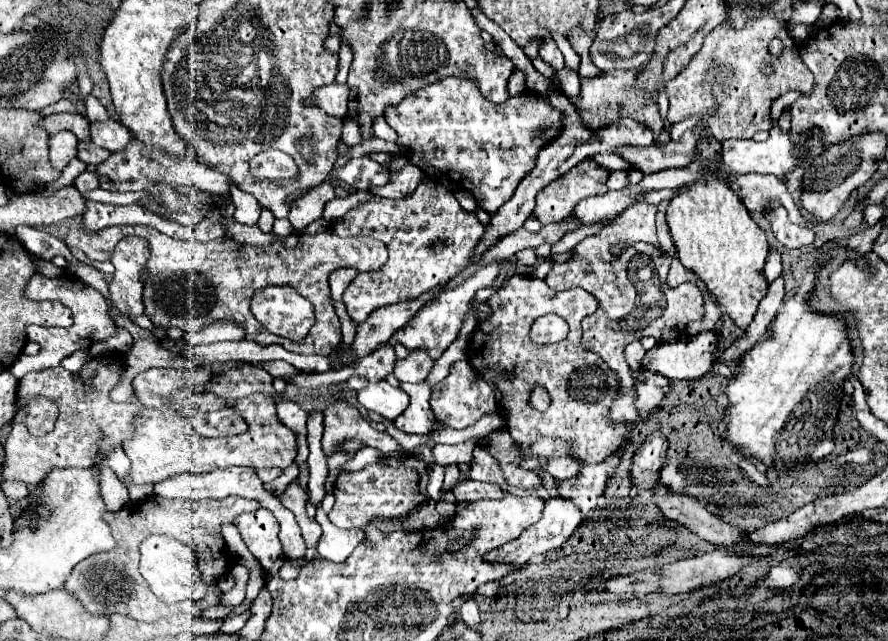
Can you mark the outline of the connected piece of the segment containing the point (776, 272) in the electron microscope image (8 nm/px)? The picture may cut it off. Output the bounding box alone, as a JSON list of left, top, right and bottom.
[763,250,782,284]

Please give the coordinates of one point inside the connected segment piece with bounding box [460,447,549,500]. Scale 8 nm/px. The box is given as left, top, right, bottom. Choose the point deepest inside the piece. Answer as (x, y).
(483, 468)

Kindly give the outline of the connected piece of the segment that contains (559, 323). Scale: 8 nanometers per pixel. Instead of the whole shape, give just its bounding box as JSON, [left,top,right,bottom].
[530,315,568,343]

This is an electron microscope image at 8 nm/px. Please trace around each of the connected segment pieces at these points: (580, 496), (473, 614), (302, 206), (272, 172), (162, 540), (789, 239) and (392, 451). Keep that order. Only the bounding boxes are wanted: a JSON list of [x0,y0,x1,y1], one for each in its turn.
[[560,455,618,521],[460,597,478,625],[288,155,350,231],[250,149,298,179],[140,535,206,603],[770,203,816,249],[322,397,406,459]]

